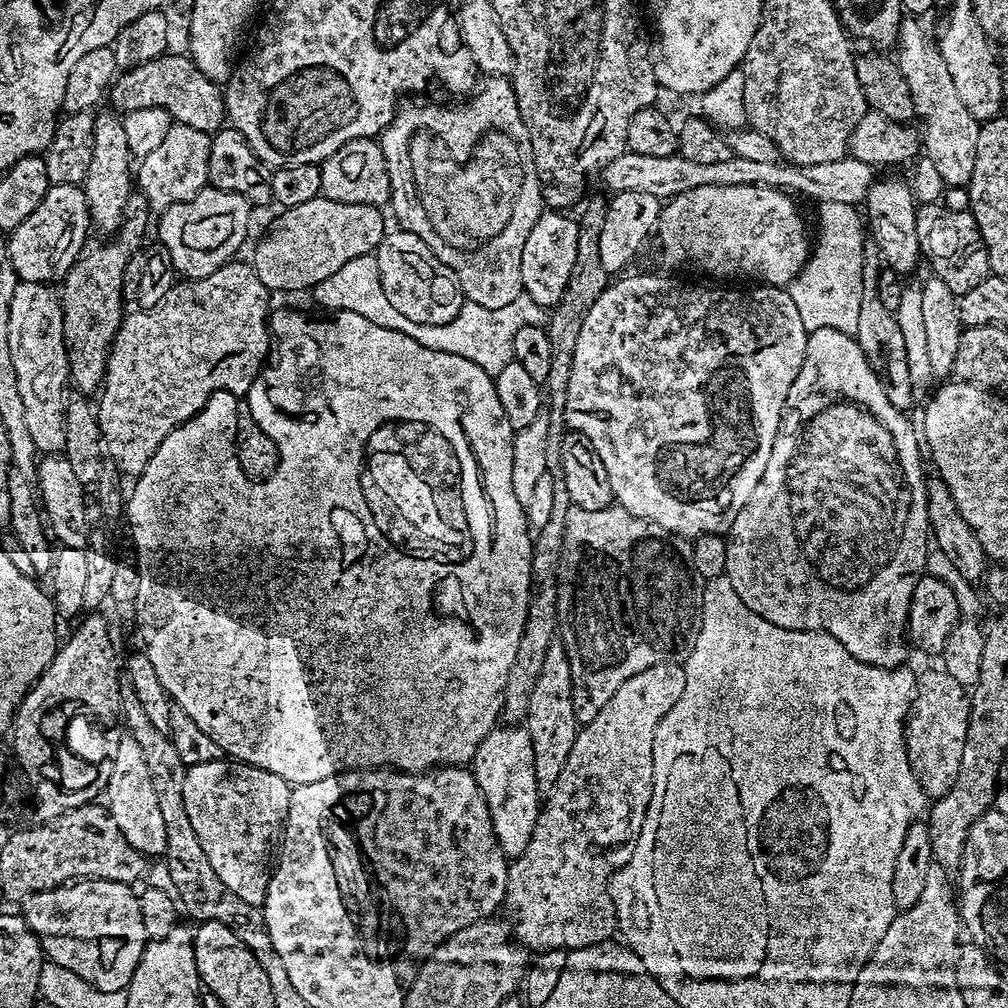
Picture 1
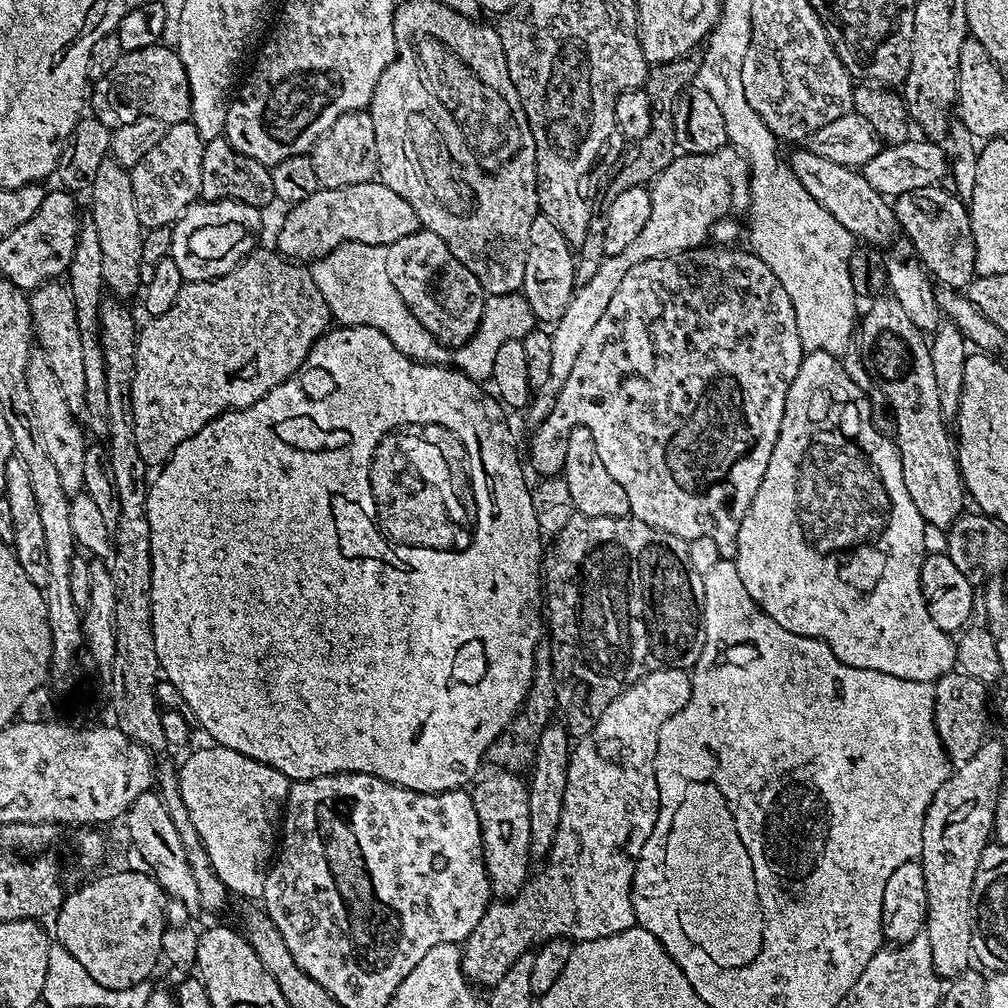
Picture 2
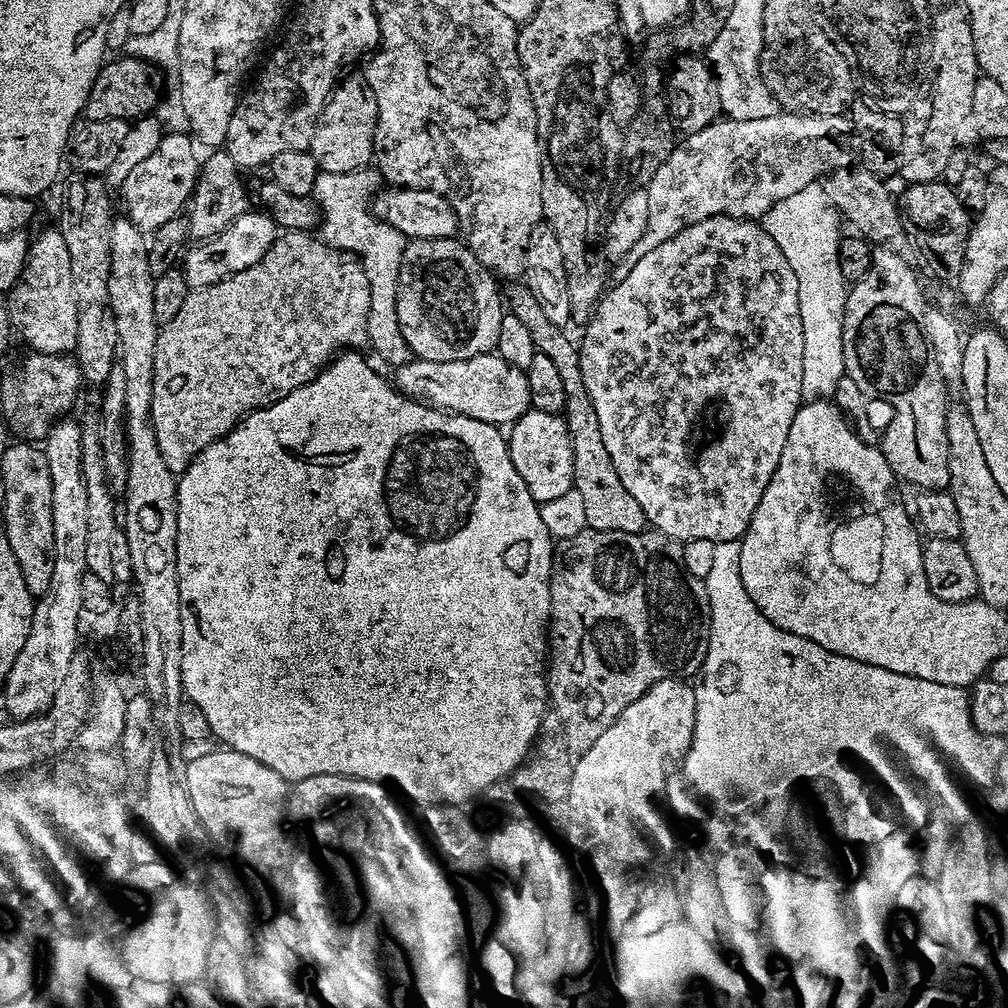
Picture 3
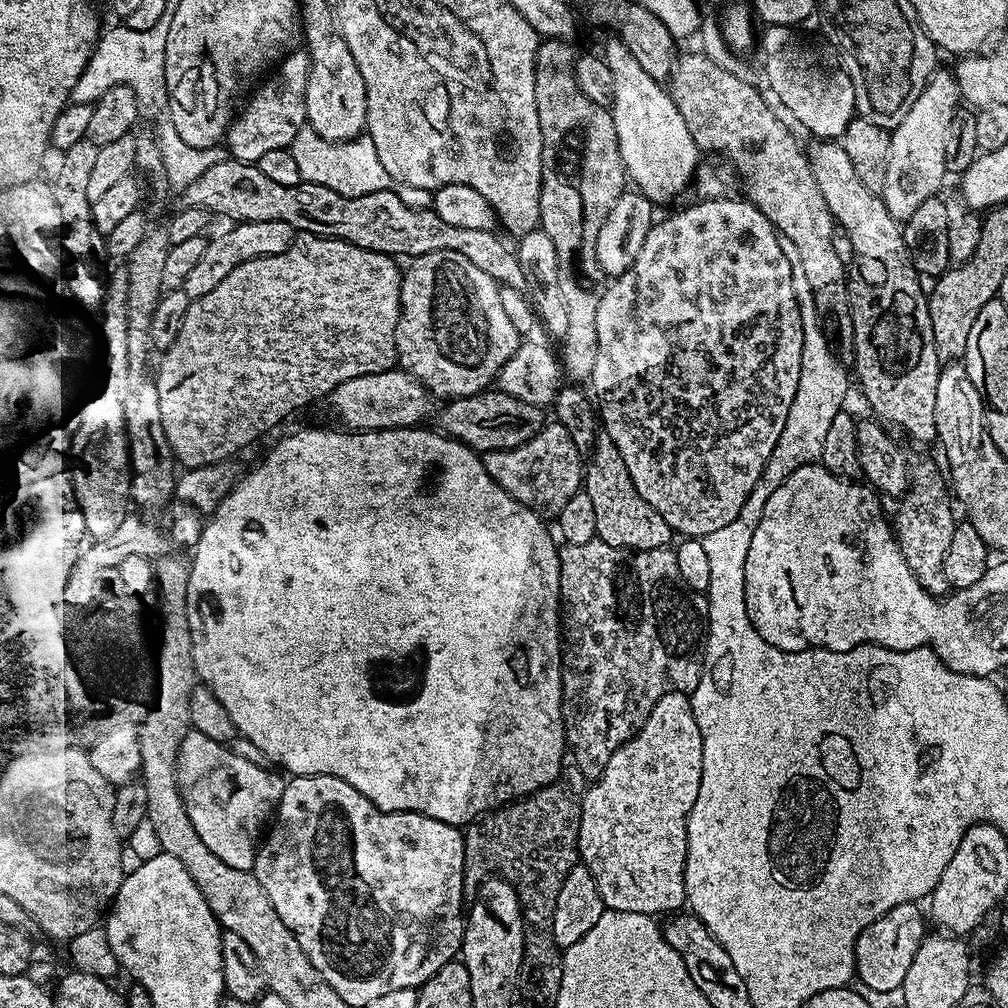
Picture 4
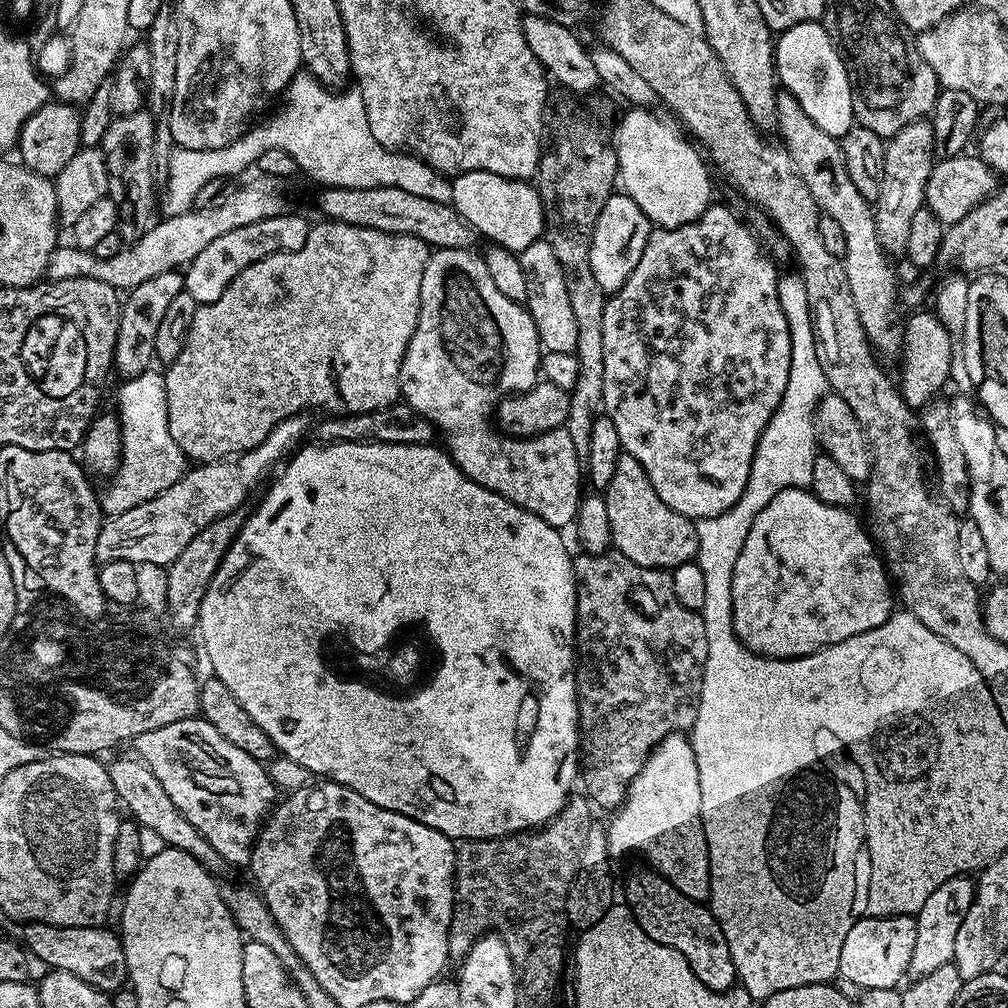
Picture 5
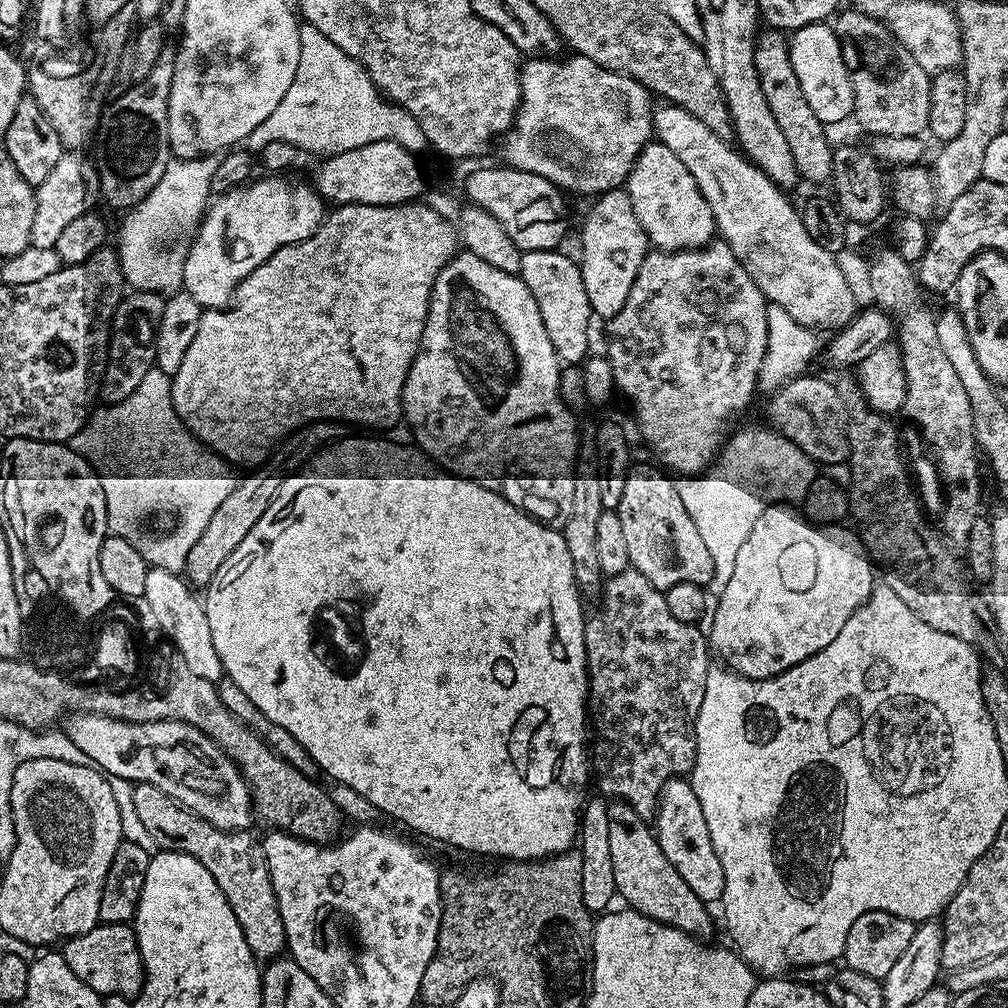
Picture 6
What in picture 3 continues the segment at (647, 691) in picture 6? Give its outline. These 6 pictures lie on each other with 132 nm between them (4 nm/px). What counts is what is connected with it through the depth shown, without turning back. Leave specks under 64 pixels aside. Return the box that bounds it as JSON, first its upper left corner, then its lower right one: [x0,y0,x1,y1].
[546,527,710,754]

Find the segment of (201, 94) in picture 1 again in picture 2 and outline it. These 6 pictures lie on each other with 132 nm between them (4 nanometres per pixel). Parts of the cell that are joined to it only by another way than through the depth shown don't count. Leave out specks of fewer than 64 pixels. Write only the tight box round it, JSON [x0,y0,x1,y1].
[84,46,188,130]

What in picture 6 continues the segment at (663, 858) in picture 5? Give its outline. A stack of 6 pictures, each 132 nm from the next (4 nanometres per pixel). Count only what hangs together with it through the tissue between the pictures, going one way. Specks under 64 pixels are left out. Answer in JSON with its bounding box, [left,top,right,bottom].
[654,779,724,905]

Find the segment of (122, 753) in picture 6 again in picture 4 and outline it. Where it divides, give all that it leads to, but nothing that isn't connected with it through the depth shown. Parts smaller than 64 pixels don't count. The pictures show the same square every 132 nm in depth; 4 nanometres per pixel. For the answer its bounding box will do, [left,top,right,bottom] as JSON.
[176,730,285,872]

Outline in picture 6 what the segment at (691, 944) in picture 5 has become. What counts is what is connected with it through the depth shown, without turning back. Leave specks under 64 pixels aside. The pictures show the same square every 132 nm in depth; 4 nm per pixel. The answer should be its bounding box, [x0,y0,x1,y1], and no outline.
[608,800,712,938]

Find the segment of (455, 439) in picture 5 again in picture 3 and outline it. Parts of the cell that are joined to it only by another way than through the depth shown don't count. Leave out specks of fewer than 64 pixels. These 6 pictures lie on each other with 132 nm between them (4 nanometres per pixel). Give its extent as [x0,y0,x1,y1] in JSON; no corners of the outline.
[396,238,576,501]

